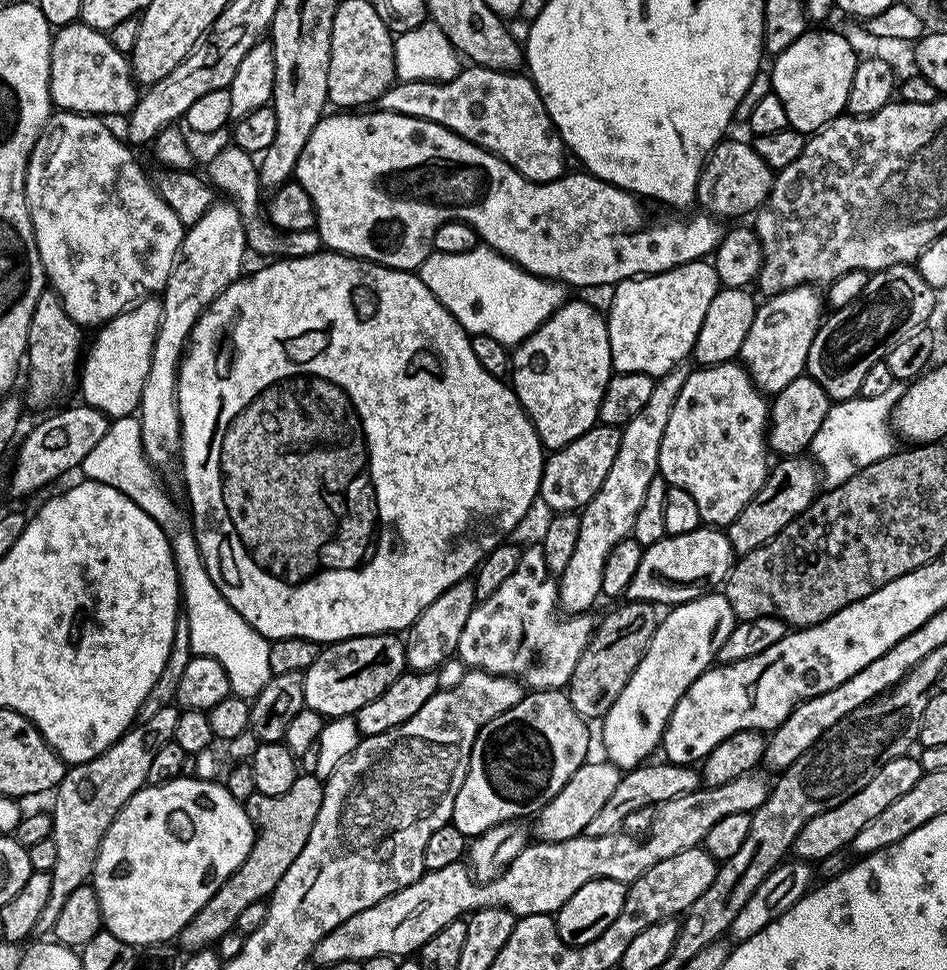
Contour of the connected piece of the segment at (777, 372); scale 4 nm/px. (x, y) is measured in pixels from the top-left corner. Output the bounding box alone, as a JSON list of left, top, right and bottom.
[739,286,826,394]

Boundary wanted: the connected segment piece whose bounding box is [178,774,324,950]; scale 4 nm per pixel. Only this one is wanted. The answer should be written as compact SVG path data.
M300 774L297 775L294 786L286 790L286 794L262 794L253 791L251 795L252 797L246 800L246 807L252 826L257 831L256 841L252 844L250 854L244 859L242 866L238 866L238 870L220 887L214 898L210 898L210 902L206 902L206 906L202 906L202 910L198 910L198 914L194 914L194 918L190 918L190 922L180 932L179 943L189 944L189 949L212 948L226 933L236 928L238 917L242 914L242 910L246 910L246 906L271 897L278 882L282 882L282 874L286 874L286 870L290 870L291 864L294 863L294 858L302 854L302 846L306 846L306 838L310 838L310 830L314 830L318 810L322 810L324 780L317 775Z

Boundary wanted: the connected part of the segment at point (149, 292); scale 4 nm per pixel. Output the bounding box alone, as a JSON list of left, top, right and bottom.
[24,111,186,326]

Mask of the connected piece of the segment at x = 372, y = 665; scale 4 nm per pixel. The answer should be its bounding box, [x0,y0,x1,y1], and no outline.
[304,632,406,718]

